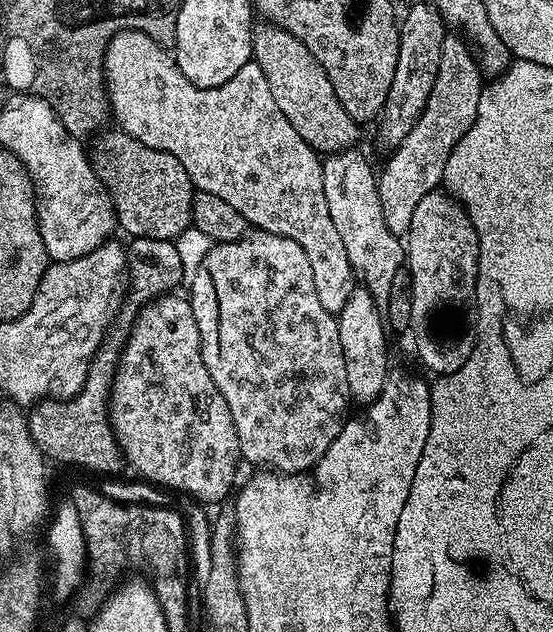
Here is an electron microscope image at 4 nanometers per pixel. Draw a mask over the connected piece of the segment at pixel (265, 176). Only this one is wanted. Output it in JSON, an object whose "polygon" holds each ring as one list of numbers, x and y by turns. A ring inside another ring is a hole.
{"polygon":[[130,29,121,31,109,43,103,60,103,75,107,83,107,104,113,114,113,121,116,121,114,124,123,132,140,140,146,147,173,155,188,171,189,179,192,180,198,192,225,199,225,203,230,203,235,210,241,211,241,215,245,215,248,226,264,233,293,239,293,243,297,243,305,251,305,255,309,258,309,267,313,267,313,279,317,283,317,299,321,299,321,307,325,307,325,311,330,313,339,314,345,307,345,303,349,303,349,295,357,288,357,281,353,276,349,255,345,251,345,243,341,243,341,235,337,235,337,227,333,227,333,219,329,219,329,206,325,203,323,163,320,154,311,149,309,143,305,143,305,139,297,135,297,131,293,131,293,123,289,123,289,119,281,115,277,102,273,100,273,91,269,91,269,79,265,79,265,71,261,71,258,63,254,59,248,61,245,67,241,67,241,71,237,71,237,75,233,75,233,79,229,79,229,83,221,87,198,89,193,83,189,83,189,79,185,79,185,75,181,75,181,67,177,67,174,56,164,46,158,45,148,33,143,33,140,29]]}

